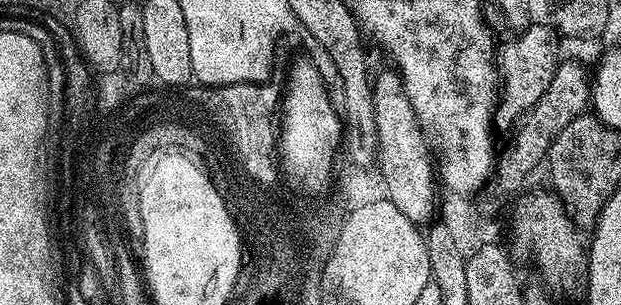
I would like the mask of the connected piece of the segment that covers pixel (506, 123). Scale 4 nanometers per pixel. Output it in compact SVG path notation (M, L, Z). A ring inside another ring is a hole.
M533 23L529 28L512 37L515 38L512 39L511 45L505 46L504 49L502 46L497 53L501 98L496 106L495 121L498 128L500 125L503 129L509 128L508 130L535 106L537 99L541 99L541 95L545 95L549 83L553 83L553 75L561 60L561 54L559 54L561 34L554 24Z

